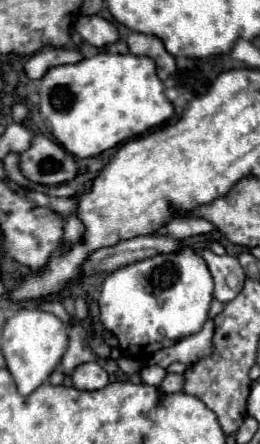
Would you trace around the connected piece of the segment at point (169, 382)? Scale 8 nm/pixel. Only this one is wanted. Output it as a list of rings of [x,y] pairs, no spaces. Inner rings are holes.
[[[166,374],[166,378],[160,384],[160,392],[164,392],[164,394],[180,392],[182,386],[184,386],[184,376],[180,376],[180,374]]]

